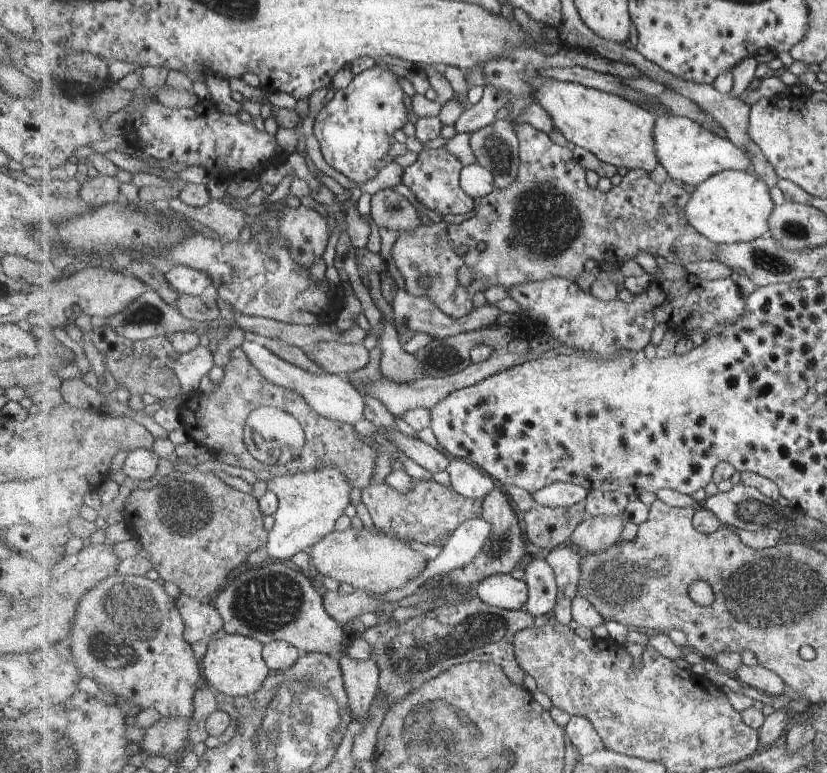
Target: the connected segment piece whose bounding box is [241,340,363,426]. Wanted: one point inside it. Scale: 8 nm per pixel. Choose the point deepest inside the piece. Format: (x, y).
(332, 396)

